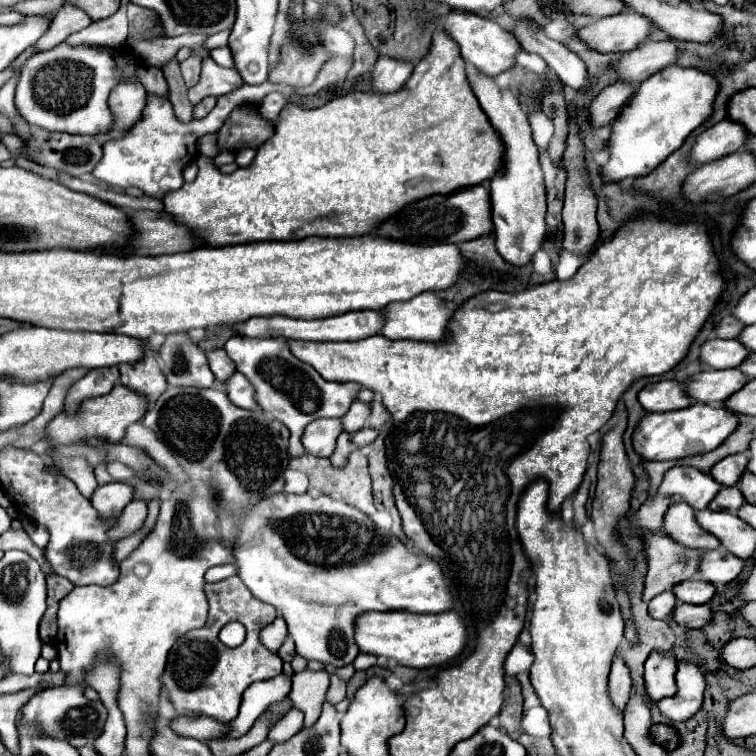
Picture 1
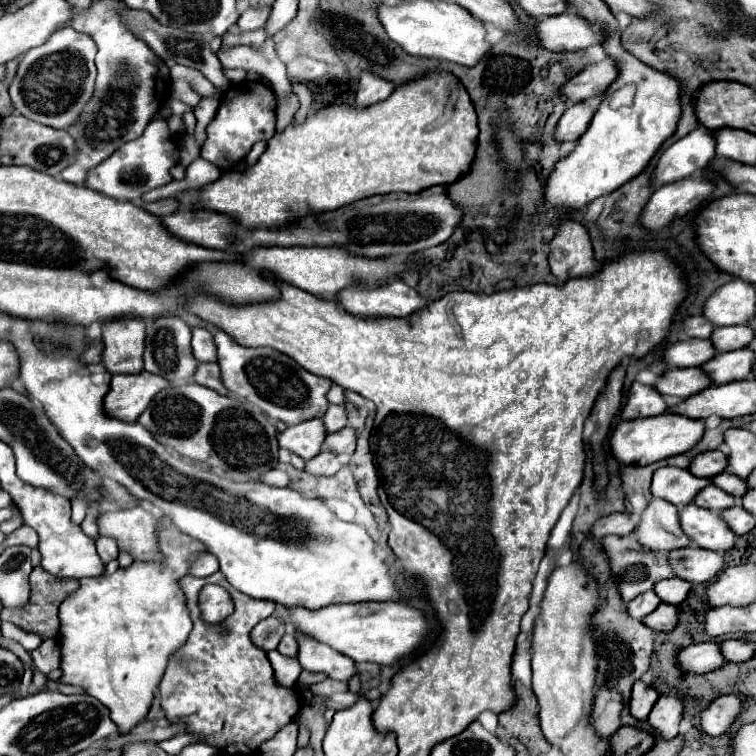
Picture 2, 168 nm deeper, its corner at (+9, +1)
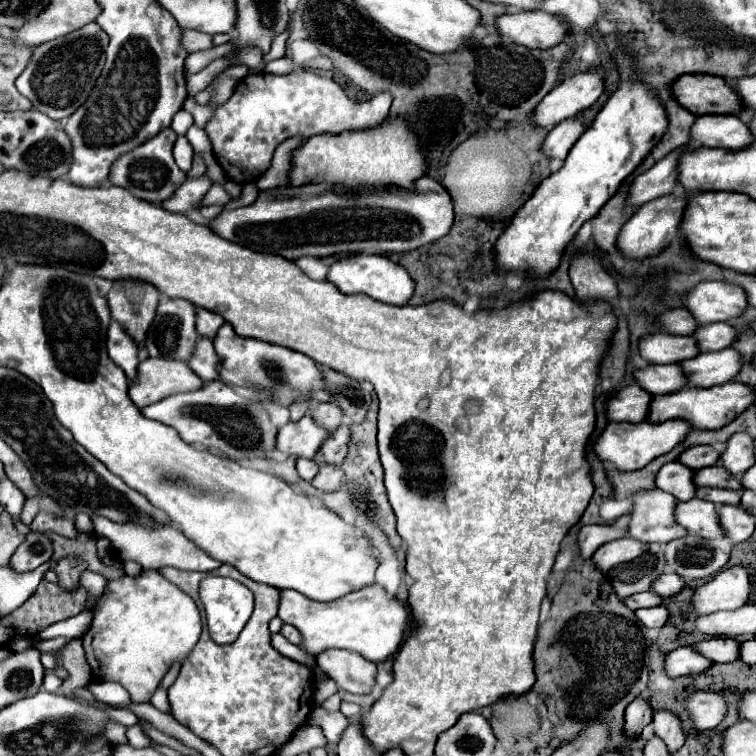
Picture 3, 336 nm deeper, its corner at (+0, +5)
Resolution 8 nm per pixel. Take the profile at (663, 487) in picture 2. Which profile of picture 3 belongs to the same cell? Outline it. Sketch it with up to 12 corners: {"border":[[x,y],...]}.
{"border":[[680,462],[664,464],[656,486],[678,500],[696,494],[692,470]]}

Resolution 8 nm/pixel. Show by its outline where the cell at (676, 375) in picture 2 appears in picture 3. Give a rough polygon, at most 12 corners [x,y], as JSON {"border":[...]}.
{"border":[[648,364],[634,370],[652,396],[686,386],[680,364]]}

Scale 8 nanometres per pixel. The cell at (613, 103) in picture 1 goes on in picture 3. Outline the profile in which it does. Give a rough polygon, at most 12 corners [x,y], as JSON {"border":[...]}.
{"border":[[564,120],[548,132],[542,152],[564,160],[584,126]]}

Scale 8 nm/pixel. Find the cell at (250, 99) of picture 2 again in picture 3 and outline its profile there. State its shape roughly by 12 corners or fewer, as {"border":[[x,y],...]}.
{"border":[[310,70],[250,74],[204,130],[244,186],[286,138],[376,128],[353,101]]}

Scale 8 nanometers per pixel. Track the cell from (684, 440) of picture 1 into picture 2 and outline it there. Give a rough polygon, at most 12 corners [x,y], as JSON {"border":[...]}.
{"border":[[681,414],[619,422],[611,452],[647,466],[691,450],[705,420]]}

